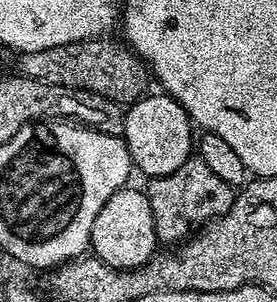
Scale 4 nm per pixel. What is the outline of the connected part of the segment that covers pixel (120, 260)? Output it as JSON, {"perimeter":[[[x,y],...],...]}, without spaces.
{"perimeter":[[[126,185],[114,193],[107,205],[99,209],[95,225],[91,225],[89,246],[92,254],[102,259],[108,267],[124,271],[133,271],[153,258],[158,250],[159,240],[155,233],[155,217],[151,217],[148,194],[144,190],[136,191],[133,185]]]}

